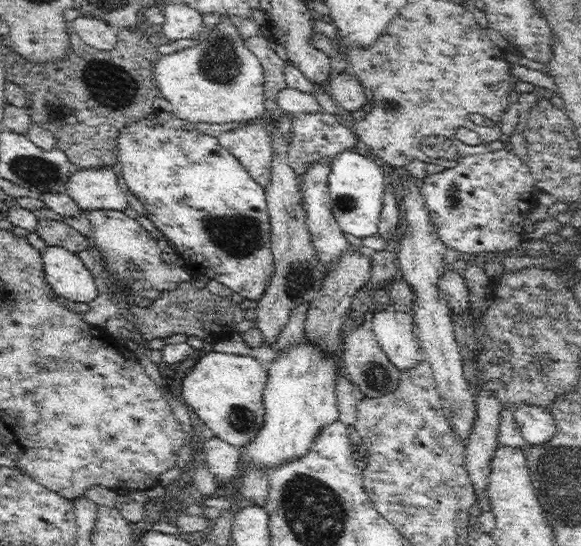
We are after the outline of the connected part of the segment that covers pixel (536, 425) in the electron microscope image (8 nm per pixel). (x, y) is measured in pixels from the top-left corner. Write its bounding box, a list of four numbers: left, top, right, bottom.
[514,403,557,444]

